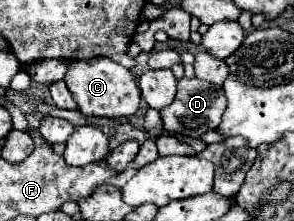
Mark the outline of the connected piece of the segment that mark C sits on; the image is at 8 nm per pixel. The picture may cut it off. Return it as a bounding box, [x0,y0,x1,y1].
[65,56,141,118]

